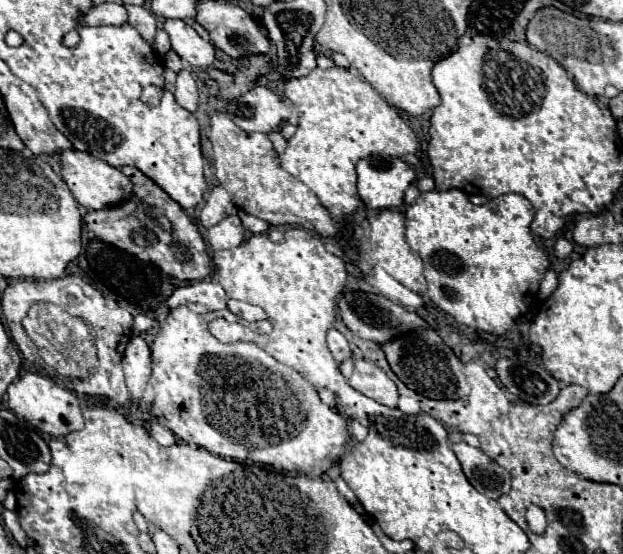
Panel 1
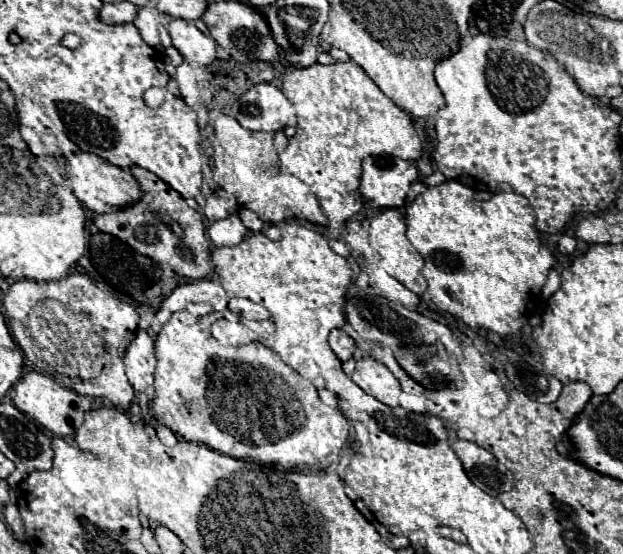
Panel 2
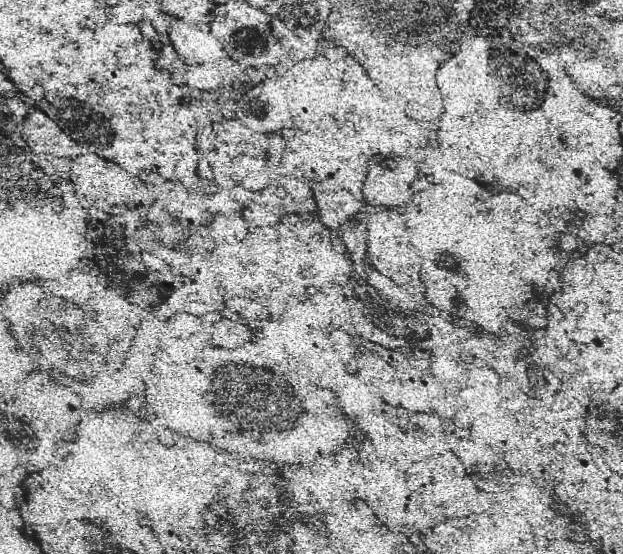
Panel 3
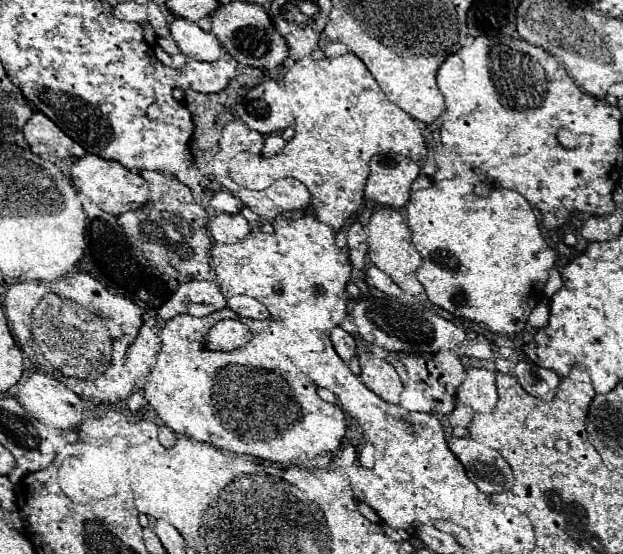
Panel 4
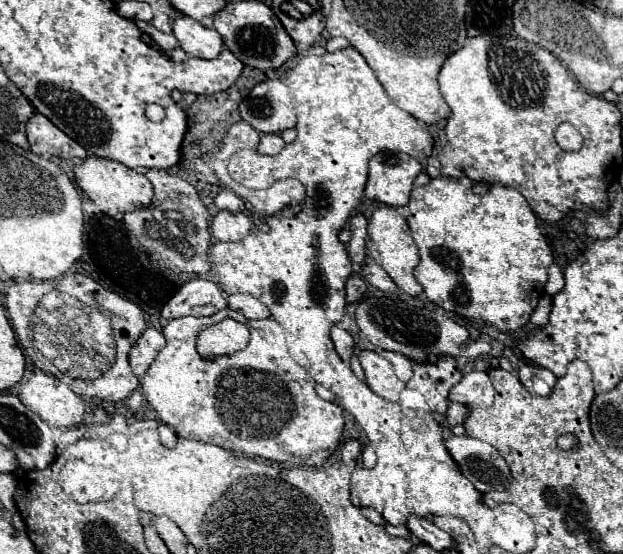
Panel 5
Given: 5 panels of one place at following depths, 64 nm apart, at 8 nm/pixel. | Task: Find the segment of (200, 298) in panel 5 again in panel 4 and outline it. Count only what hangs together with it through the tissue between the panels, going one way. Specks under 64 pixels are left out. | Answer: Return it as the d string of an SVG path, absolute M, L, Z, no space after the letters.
M188 280L160 308L160 318L170 320L178 314L206 316L222 308L226 308L226 296L220 292L216 282Z

